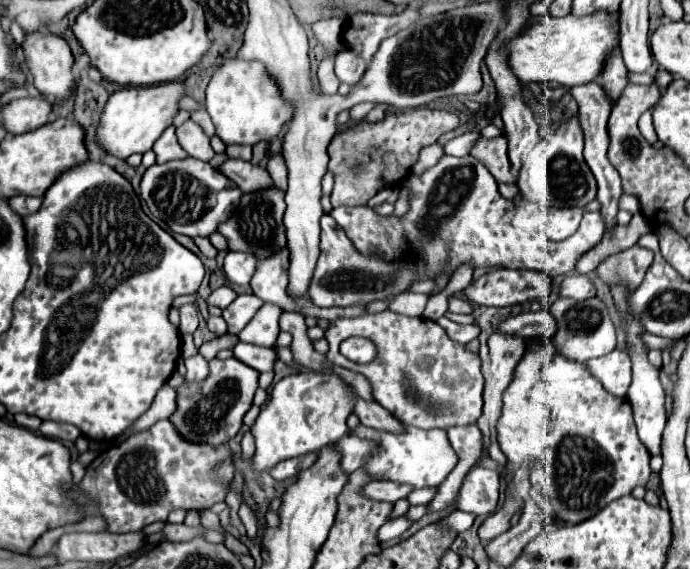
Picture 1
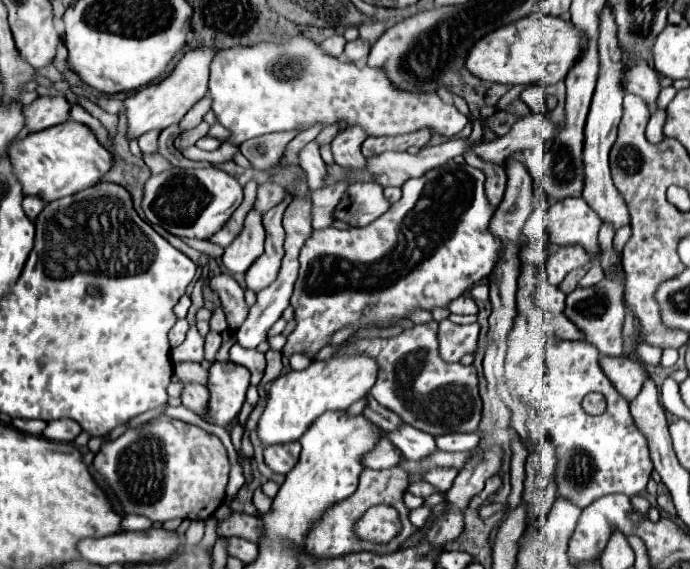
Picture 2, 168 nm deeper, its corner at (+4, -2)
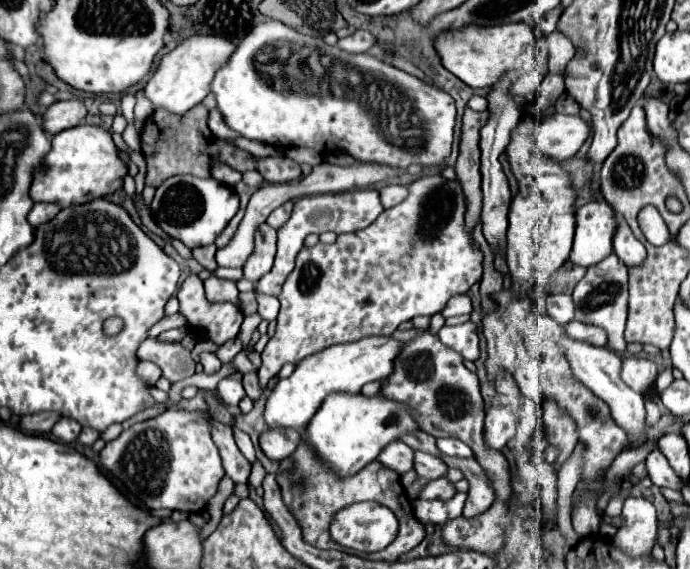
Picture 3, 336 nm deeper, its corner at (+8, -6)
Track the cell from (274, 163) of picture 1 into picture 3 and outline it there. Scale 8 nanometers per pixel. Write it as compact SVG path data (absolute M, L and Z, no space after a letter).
M260 224L254 238L254 252L252 258L244 264L244 278L258 282L266 272L270 272L276 254L276 230L268 224Z

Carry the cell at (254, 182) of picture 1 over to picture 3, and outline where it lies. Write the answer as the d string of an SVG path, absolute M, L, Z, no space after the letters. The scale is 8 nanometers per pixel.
M286 202L286 204L282 204L280 208L276 208L270 216L268 216L268 224L272 226L272 228L280 228L280 226L284 226L284 222L290 218L290 214L292 214L292 202Z

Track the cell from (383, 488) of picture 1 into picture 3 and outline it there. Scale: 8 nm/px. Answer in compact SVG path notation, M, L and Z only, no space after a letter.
M440 478L440 480L434 480L434 482L426 484L424 490L422 490L422 494L420 494L420 498L424 498L424 500L434 500L434 498L438 498L438 500L450 500L454 494L456 494L454 482L446 480L446 478Z

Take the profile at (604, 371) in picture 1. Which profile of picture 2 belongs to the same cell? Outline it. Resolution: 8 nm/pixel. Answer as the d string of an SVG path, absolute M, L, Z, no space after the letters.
M602 356L600 358L600 368L604 370L604 374L612 382L612 386L626 400L632 400L640 392L640 386L642 386L644 376L646 376L644 370L640 368L640 364L632 362L626 356L616 356L616 358Z

